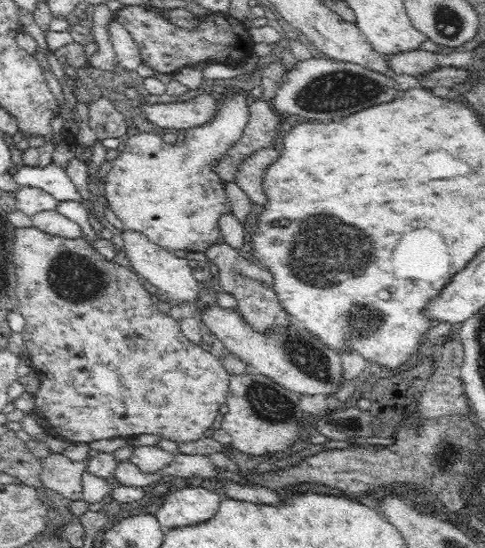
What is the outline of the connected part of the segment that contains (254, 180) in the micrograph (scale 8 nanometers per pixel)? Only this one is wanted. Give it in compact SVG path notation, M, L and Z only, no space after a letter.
M270 146L257 150L244 158L236 170L235 183L240 185L242 192L256 205L266 204L266 195L262 190L263 177L266 168L269 168L280 156L279 147Z

